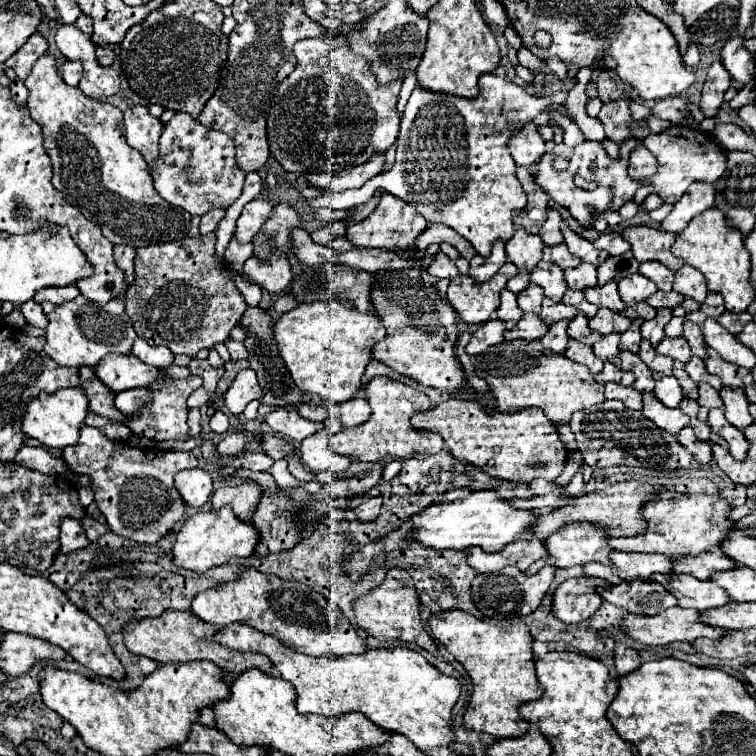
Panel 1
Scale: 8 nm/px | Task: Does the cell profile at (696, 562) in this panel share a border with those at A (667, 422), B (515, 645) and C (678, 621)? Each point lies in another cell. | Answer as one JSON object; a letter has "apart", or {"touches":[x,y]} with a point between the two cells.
{"A":"apart","B":"apart","C":"apart"}

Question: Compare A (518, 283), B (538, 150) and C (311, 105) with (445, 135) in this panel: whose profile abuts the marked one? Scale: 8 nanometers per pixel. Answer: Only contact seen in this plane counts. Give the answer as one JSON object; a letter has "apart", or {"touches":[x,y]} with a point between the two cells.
{"A":{"touches":[512,235]},"B":{"touches":[510,139]},"C":{"touches":[398,128]}}

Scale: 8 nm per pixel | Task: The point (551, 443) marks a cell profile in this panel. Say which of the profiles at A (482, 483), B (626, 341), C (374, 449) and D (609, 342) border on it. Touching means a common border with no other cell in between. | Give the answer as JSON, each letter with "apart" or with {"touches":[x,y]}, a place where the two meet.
{"A":{"touches":[486,473]},"B":"apart","C":{"touches":[424,429]},"D":"apart"}

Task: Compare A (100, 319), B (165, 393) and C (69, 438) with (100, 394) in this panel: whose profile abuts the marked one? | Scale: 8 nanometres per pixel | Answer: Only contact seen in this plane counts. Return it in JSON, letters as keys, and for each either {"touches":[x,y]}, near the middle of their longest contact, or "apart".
{"A":{"touches":[87,367]},"B":{"touches":[119,409]},"C":{"touches":[86,397]}}

